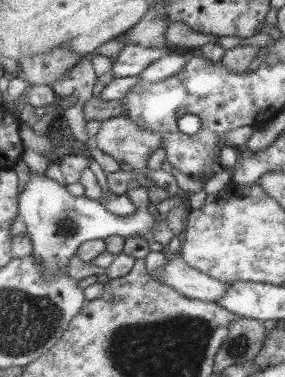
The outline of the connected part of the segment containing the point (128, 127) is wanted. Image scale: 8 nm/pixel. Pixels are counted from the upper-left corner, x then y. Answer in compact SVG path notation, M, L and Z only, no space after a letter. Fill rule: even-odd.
M119 115L116 117L108 118L107 120L101 121L97 133L95 133L95 139L92 143L96 144L96 148L99 148L103 154L111 156L113 160L123 164L129 164L133 170L137 170L140 173L140 180L142 185L147 191L148 200L155 205L167 198L172 196L163 189L163 187L158 187L150 177L147 176L147 167L145 165L146 160L149 158L150 154L161 148L161 136L157 132L149 132L149 130L143 130L139 126L135 126L127 116Z

